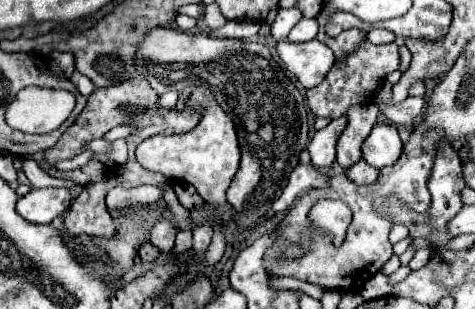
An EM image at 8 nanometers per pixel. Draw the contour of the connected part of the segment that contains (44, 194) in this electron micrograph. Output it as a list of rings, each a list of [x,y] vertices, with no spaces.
[[[44,188],[30,190],[26,196],[18,198],[16,212],[32,224],[50,224],[56,216],[64,214],[70,206],[70,192],[66,188]]]

